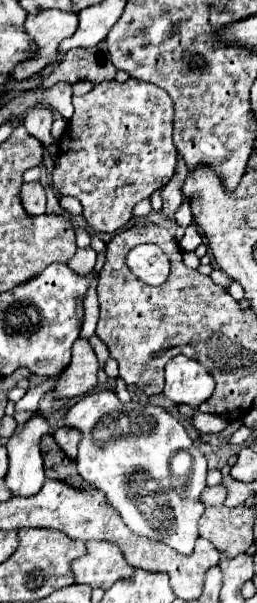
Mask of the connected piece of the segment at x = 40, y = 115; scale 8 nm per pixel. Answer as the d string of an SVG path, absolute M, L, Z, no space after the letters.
M34 107L28 111L26 115L26 129L30 135L34 135L36 139L40 139L52 157L58 155L58 147L56 147L56 139L50 135L50 129L52 129L52 111L48 107Z

